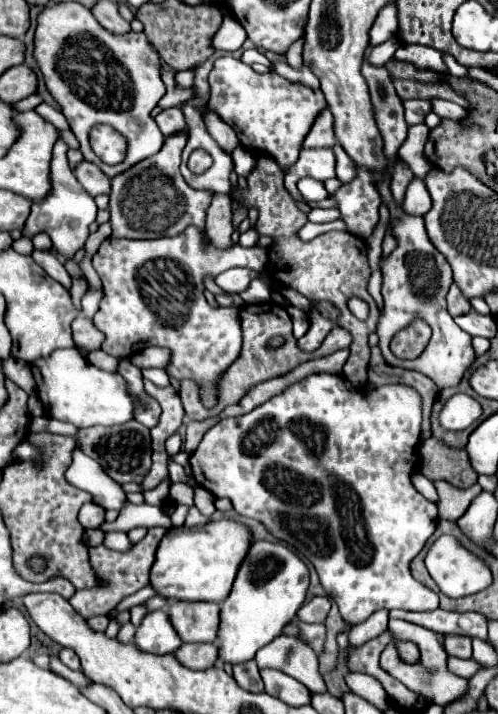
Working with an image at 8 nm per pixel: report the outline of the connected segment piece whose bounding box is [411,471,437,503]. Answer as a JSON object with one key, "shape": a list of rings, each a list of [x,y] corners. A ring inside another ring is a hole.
{"shape":[[[413,471],[413,475],[411,475],[411,483],[429,499],[429,501],[433,501],[433,503],[437,503],[437,489],[435,489],[435,485],[429,481],[429,479],[425,479],[419,471]]]}

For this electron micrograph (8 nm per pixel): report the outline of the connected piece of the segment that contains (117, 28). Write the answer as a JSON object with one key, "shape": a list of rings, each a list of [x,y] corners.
{"shape":[[[97,1],[91,7],[91,13],[99,21],[99,25],[103,25],[111,33],[127,33],[127,31],[131,31],[129,23],[119,15],[117,3],[113,3],[113,1]]]}

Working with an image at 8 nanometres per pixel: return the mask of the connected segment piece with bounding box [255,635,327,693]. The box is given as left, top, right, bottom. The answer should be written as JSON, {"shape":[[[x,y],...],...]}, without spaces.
{"shape":[[[277,637],[261,647],[255,655],[259,669],[277,669],[305,683],[311,693],[325,693],[327,685],[319,673],[317,653],[303,641],[293,637]]]}

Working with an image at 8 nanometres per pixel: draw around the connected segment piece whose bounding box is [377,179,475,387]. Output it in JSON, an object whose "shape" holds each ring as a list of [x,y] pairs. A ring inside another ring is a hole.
{"shape":[[[389,179],[381,181],[381,185],[377,185],[377,187],[379,187],[381,197],[387,199],[387,207],[393,217],[391,231],[399,241],[397,249],[391,255],[381,257],[381,261],[379,261],[381,275],[383,275],[383,285],[381,285],[383,315],[377,323],[379,349],[385,357],[385,361],[393,367],[405,367],[405,369],[419,371],[419,373],[427,375],[437,387],[457,385],[461,381],[465,369],[473,363],[475,353],[471,347],[471,337],[455,325],[453,317],[447,313],[447,307],[445,307],[445,293],[447,293],[449,285],[453,283],[451,267],[445,261],[445,257],[441,257],[441,253],[437,253],[437,249],[433,249],[433,245],[425,233],[423,217],[409,217],[403,213],[403,209],[399,209],[393,203],[393,197],[389,193]],[[415,317],[423,317],[429,323],[429,327],[433,329],[431,341],[427,343],[427,347],[423,349],[423,353],[417,359],[413,359],[413,361],[397,359],[389,351],[389,341],[397,331],[407,327],[409,321],[413,321]]]}

